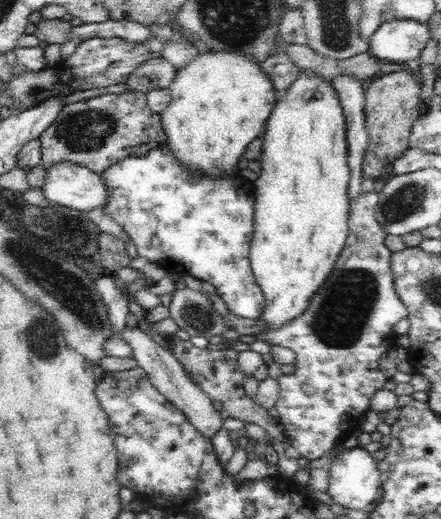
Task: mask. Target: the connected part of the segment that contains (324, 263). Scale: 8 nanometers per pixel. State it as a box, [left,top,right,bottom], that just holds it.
[248,73,351,357]

